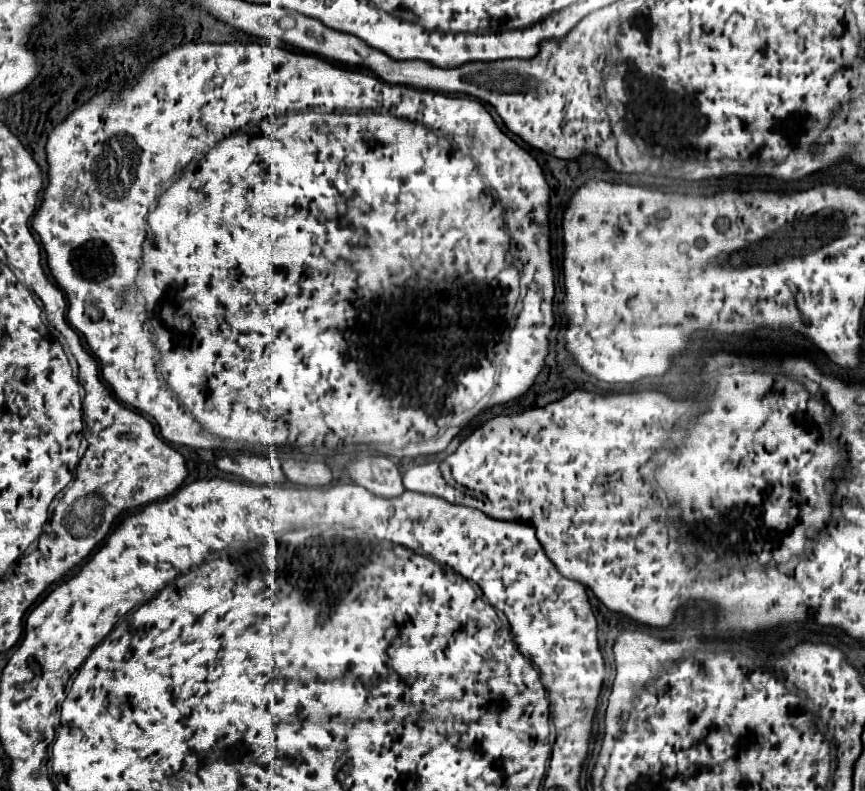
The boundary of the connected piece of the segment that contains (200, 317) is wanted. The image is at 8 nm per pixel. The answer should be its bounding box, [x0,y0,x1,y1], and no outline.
[32,43,554,485]

